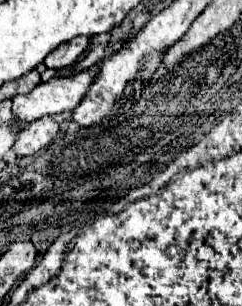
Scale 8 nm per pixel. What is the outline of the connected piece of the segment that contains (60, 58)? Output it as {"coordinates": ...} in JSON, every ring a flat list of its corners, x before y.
{"coordinates":[[74,38,70,42,58,46,56,50,52,50,44,58,44,64,46,64,46,68,54,68,54,70,72,66,78,60,78,56,86,50,86,46,88,46,88,38]]}

